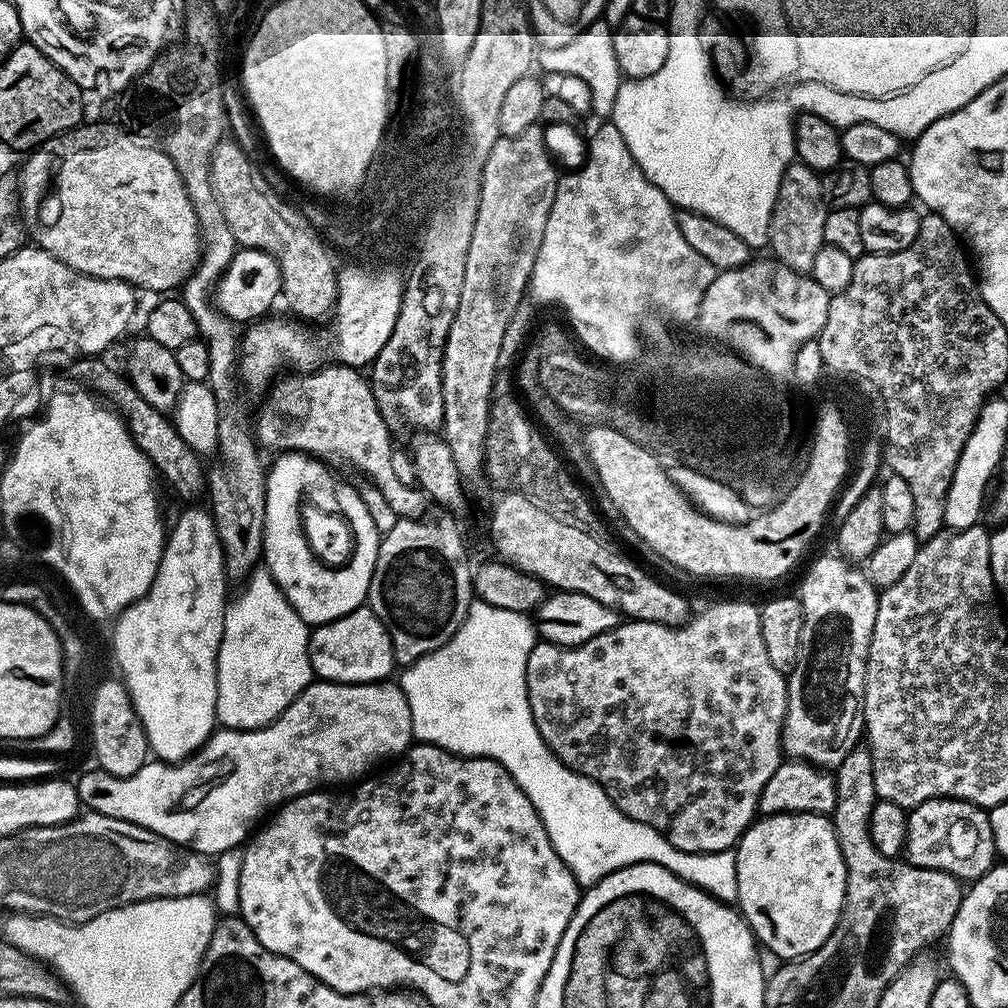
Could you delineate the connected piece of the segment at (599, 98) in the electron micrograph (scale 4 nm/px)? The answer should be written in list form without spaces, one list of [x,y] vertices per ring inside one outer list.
[[[601,18],[594,21],[586,30],[580,32],[566,46],[550,48],[541,47],[537,51],[537,65],[540,70],[552,73],[574,74],[590,90],[591,113],[600,116],[599,119],[611,117],[618,90],[624,81],[624,75],[618,66],[614,51],[613,27]]]

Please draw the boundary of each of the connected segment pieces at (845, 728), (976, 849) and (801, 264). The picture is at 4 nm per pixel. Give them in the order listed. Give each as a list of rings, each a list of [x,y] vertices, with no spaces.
[[[839,554],[820,556],[808,568],[800,584],[798,599],[804,607],[802,646],[798,662],[787,673],[788,705],[780,747],[785,757],[806,760],[818,768],[834,770],[862,740],[864,726],[864,675],[868,647],[874,630],[878,588],[869,579],[867,571],[859,572],[855,563]]]
[[[935,796],[908,812],[908,829],[903,855],[915,868],[949,872],[961,882],[975,882],[997,863],[998,853],[992,837],[988,812],[968,800]]]
[[[794,162],[782,174],[780,189],[772,207],[772,221],[766,240],[772,243],[771,255],[781,264],[790,266],[795,272],[811,273],[814,254],[824,247],[824,227],[829,207],[822,198],[821,173],[810,170],[810,166]]]

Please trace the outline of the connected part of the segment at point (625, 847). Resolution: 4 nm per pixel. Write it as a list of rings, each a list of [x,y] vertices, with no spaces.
[[[473,599],[472,605],[468,607],[466,618],[462,622],[462,626],[454,634],[454,638],[450,638],[450,642],[446,642],[438,650],[434,650],[422,658],[418,658],[413,664],[407,665],[403,669],[404,677],[399,677],[398,683],[404,689],[404,697],[410,706],[413,737],[425,744],[433,744],[439,748],[444,748],[447,752],[455,752],[457,756],[485,756],[488,760],[497,760],[512,775],[516,785],[526,794],[526,798],[530,798],[534,810],[538,810],[538,814],[542,818],[542,826],[546,826],[546,834],[550,838],[550,842],[554,846],[558,858],[562,858],[562,862],[566,862],[566,866],[572,871],[574,878],[582,886],[596,884],[603,876],[608,876],[610,873],[616,872],[618,869],[625,868],[631,864],[649,863],[657,864],[666,870],[670,870],[678,878],[685,880],[686,883],[693,884],[694,887],[701,888],[704,892],[709,892],[716,900],[723,900],[729,906],[735,905],[736,899],[738,898],[738,866],[736,865],[735,851],[683,852],[682,850],[678,850],[661,832],[654,830],[650,826],[646,826],[642,822],[632,820],[622,809],[617,808],[615,799],[609,793],[608,796],[604,793],[606,791],[605,785],[595,784],[593,780],[586,778],[580,772],[572,771],[571,768],[565,766],[564,761],[552,753],[550,746],[542,738],[542,734],[534,722],[534,714],[530,710],[530,698],[528,697],[528,687],[526,686],[526,662],[530,658],[530,650],[536,643],[538,643],[537,629],[534,627],[533,621],[525,613],[515,612],[514,610],[498,610],[498,606],[490,606],[484,600]]]

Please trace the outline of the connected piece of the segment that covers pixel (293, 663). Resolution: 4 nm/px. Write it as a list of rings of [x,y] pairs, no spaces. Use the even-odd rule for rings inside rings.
[[[257,570],[243,581],[241,588],[244,589],[237,596],[235,593],[224,614],[224,633],[216,659],[216,719],[224,728],[251,730],[278,720],[313,683],[314,675],[308,657],[309,625],[280,593],[271,574],[266,570]]]

